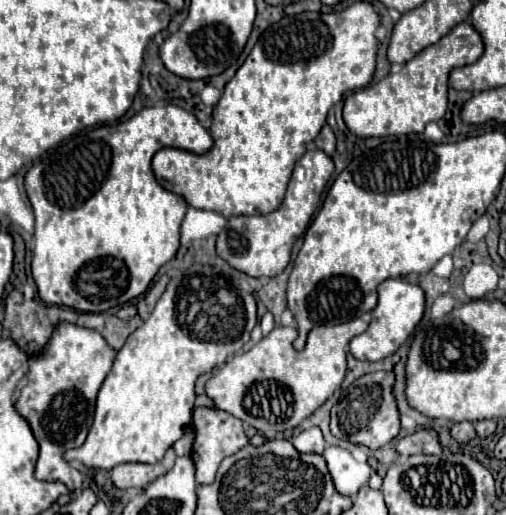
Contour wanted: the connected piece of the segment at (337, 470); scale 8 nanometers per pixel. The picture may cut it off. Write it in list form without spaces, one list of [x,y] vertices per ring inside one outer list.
[[[329,446],[323,452],[323,458],[329,466],[331,478],[337,486],[339,494],[353,498],[363,484],[367,484],[371,476],[371,466],[367,462],[355,460],[355,456],[339,446]]]

